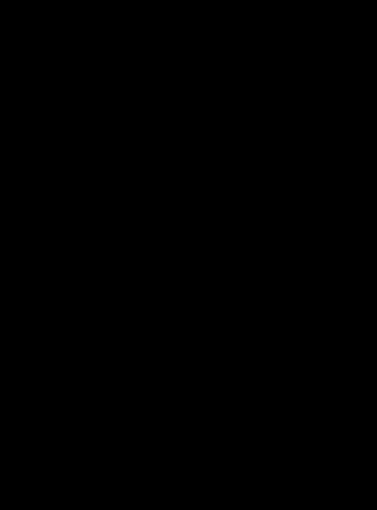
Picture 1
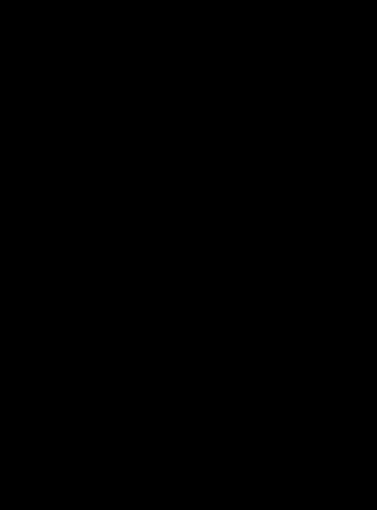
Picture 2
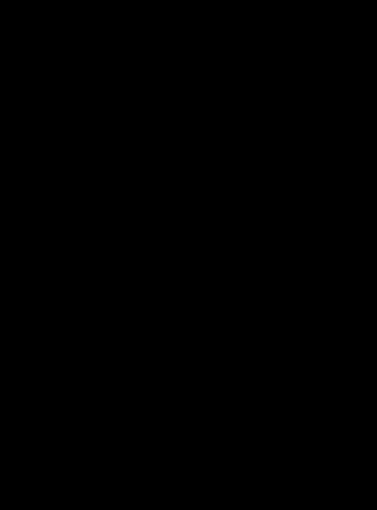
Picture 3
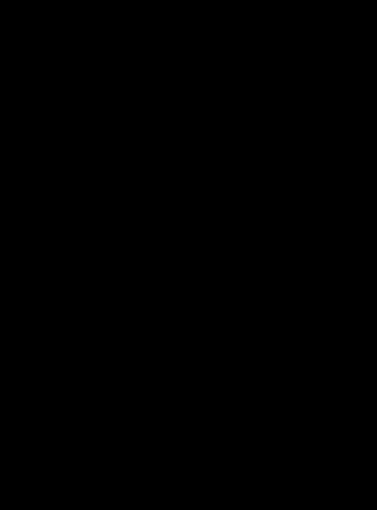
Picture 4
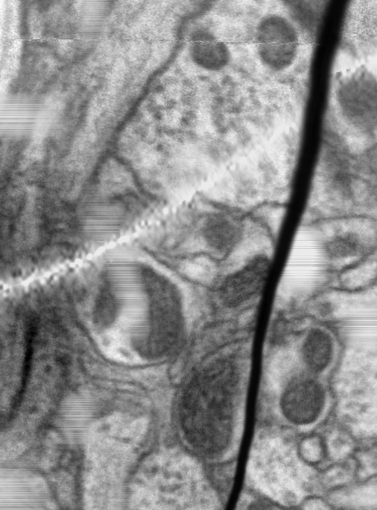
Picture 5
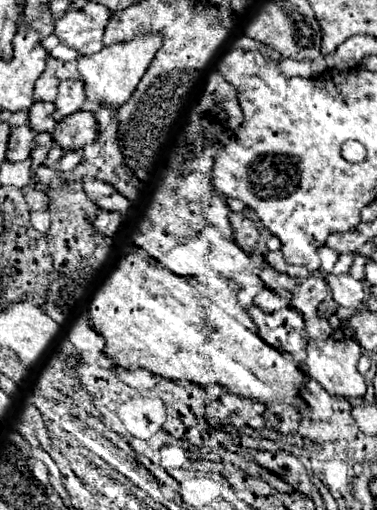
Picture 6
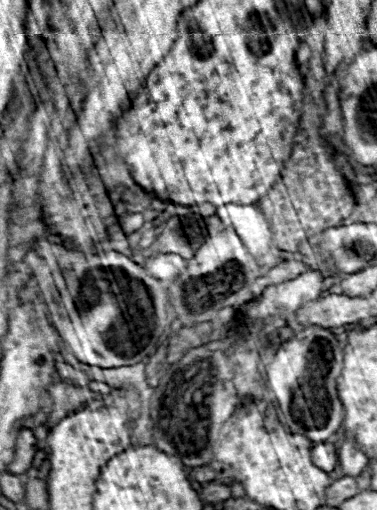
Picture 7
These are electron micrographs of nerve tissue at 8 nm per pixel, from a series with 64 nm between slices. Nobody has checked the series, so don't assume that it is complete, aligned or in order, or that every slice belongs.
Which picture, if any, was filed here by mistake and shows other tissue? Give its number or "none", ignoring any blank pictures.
6

